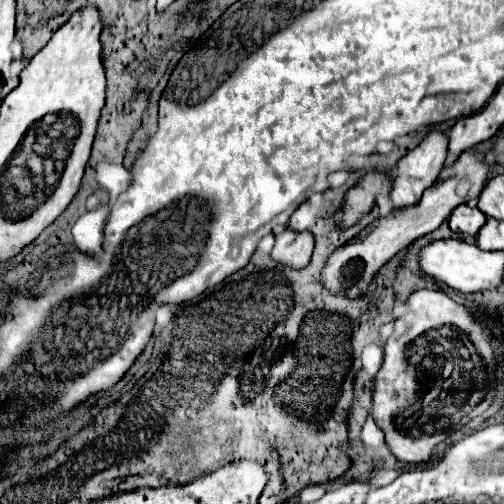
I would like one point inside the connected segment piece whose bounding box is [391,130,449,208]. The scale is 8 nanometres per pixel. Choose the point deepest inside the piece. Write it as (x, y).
(417, 170)

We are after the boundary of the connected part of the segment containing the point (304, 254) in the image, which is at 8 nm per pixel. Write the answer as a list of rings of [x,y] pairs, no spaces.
[[[285,228],[275,236],[275,246],[271,250],[271,258],[275,258],[275,262],[301,270],[309,264],[311,254],[313,254],[313,236],[307,230],[291,232]]]

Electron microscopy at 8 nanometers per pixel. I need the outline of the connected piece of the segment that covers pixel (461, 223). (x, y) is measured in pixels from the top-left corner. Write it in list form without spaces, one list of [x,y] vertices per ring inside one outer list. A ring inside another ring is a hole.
[[[459,206],[449,216],[449,226],[453,232],[471,234],[471,236],[475,236],[485,222],[487,222],[487,216],[479,208],[469,208],[469,206]]]

